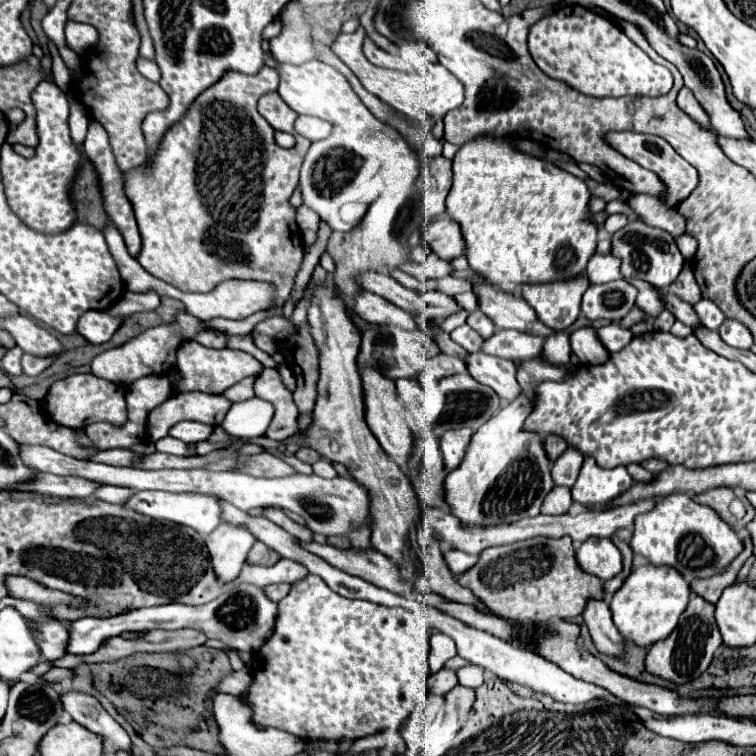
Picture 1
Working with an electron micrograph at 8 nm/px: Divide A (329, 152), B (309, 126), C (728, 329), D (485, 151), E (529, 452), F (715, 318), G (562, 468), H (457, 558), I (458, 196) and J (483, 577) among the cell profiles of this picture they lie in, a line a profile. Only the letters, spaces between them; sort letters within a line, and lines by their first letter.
A
B
C
D I
E
F
G
H
J

